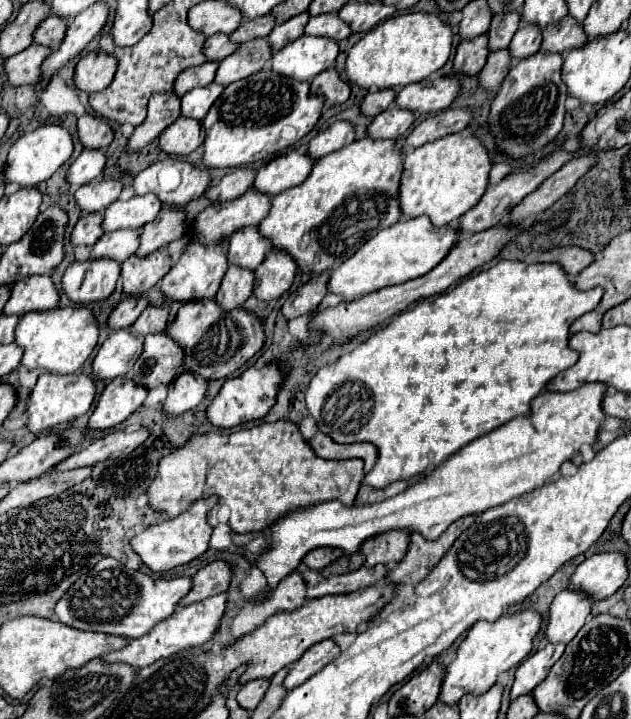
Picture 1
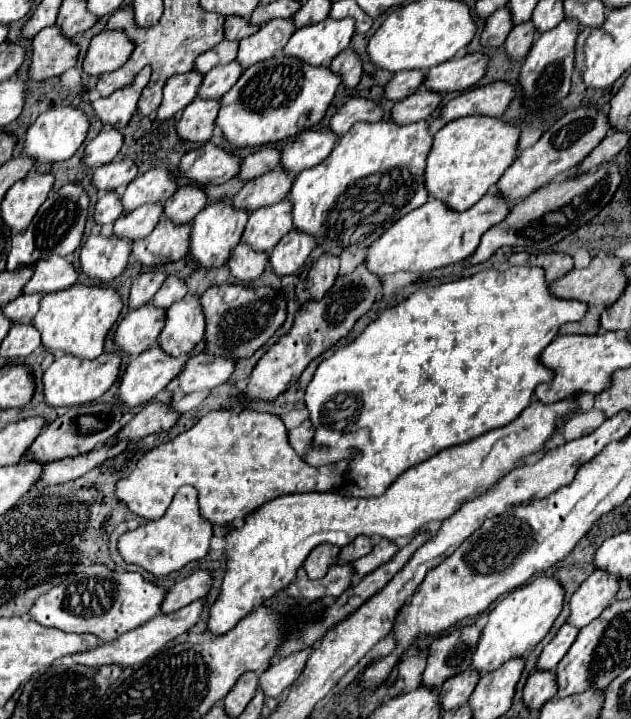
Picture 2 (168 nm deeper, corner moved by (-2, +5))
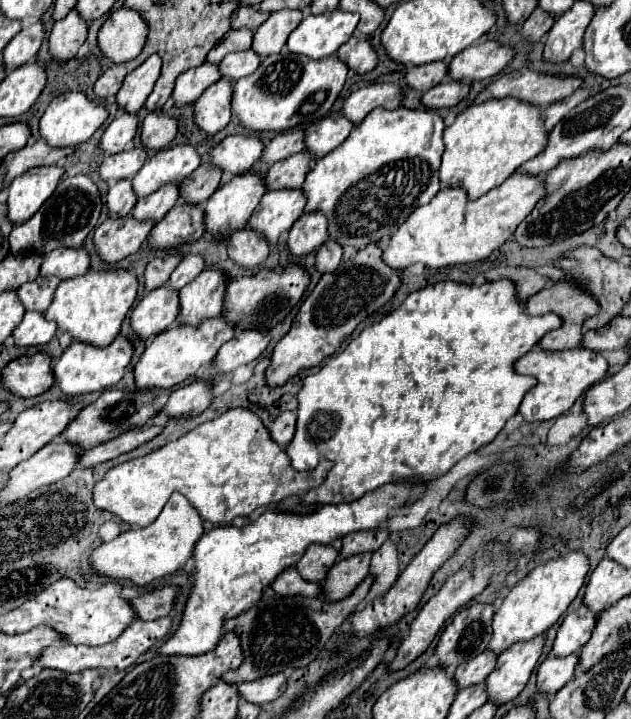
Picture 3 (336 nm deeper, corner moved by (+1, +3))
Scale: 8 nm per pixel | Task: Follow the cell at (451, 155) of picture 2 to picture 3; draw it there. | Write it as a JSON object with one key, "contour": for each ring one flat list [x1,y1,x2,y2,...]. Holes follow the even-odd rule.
{"contour":[[488,99,470,105,444,129,444,155,440,165,442,187,462,187,468,199,478,199,502,185,520,163,542,151,546,143,542,111,516,99]]}

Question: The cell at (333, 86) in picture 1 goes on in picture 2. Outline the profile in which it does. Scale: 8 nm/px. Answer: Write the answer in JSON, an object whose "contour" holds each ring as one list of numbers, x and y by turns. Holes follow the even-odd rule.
{"contour":[[345,49,331,61,331,71,343,75,343,85,355,87,363,75,361,57,353,49]]}

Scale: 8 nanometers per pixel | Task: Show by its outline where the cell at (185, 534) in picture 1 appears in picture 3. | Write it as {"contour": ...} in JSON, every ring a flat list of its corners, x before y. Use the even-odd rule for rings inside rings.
{"contour":[[172,493,172,497,168,499,162,513,152,525,140,529,128,529,120,533,114,541,102,543,90,555,90,563,102,575,114,579,132,579,136,585,144,587,158,577,182,569,186,561,192,557,194,547,202,535,204,535,204,525,198,511,188,503,188,499,182,493]]}

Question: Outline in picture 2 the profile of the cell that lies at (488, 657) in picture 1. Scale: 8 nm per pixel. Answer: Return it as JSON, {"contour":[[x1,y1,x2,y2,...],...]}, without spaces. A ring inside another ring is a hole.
{"contour":[[537,577,531,583,517,587,505,595,505,599,501,599,489,613,489,621,479,639,479,647,473,651,471,669,485,673,503,665,507,659,523,657,527,649,535,647,549,633,553,621,563,609,563,595,563,585,553,577]]}

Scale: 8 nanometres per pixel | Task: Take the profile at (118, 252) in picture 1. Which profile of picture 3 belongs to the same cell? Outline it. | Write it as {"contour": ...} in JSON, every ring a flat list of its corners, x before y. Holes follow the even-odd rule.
{"contour":[[168,185,168,189,160,189,160,193,152,193,150,197,138,199,132,209,132,217,136,221,154,221,158,223,178,201,178,185]]}

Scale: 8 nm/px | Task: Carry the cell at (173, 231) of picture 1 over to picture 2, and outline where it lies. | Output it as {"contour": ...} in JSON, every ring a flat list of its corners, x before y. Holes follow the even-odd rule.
{"contour":[[195,183,183,185,175,191,175,195,171,195,171,199,167,199,165,203,165,215,177,223,191,223,195,219,195,215,207,205,207,193,205,187,195,187]]}

